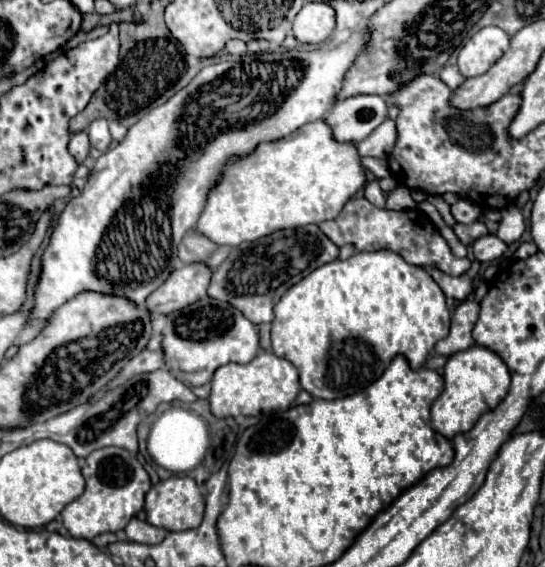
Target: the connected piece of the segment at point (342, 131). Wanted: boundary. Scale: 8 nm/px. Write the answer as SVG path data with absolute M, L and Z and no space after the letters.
M355 95L339 99L325 123L339 143L361 143L387 119L387 101L379 95Z

